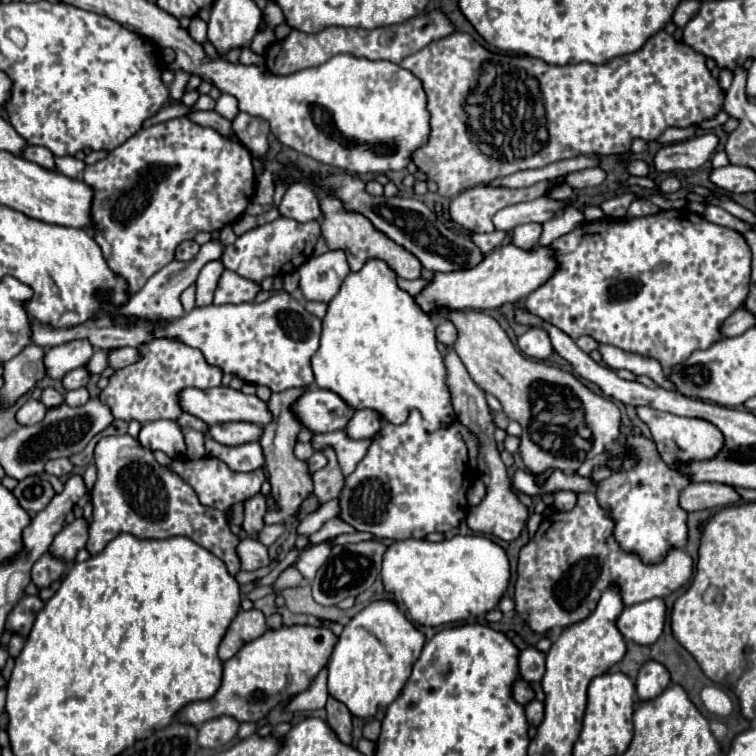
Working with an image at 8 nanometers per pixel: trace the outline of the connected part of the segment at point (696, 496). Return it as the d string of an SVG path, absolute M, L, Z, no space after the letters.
M697 482L689 484L681 492L681 508L687 512L705 510L705 508L723 508L727 504L739 502L741 496L733 486L717 482Z

